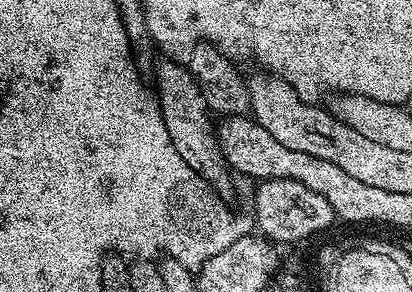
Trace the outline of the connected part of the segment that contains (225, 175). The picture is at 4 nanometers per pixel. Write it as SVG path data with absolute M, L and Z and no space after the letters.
M178 60L159 61L152 77L158 81L156 105L162 111L162 123L164 128L168 128L172 148L176 148L180 160L184 160L184 164L188 164L192 172L199 174L219 198L229 199L229 194L234 190L235 179L220 152L216 122L212 117L212 111L206 106L197 78Z

